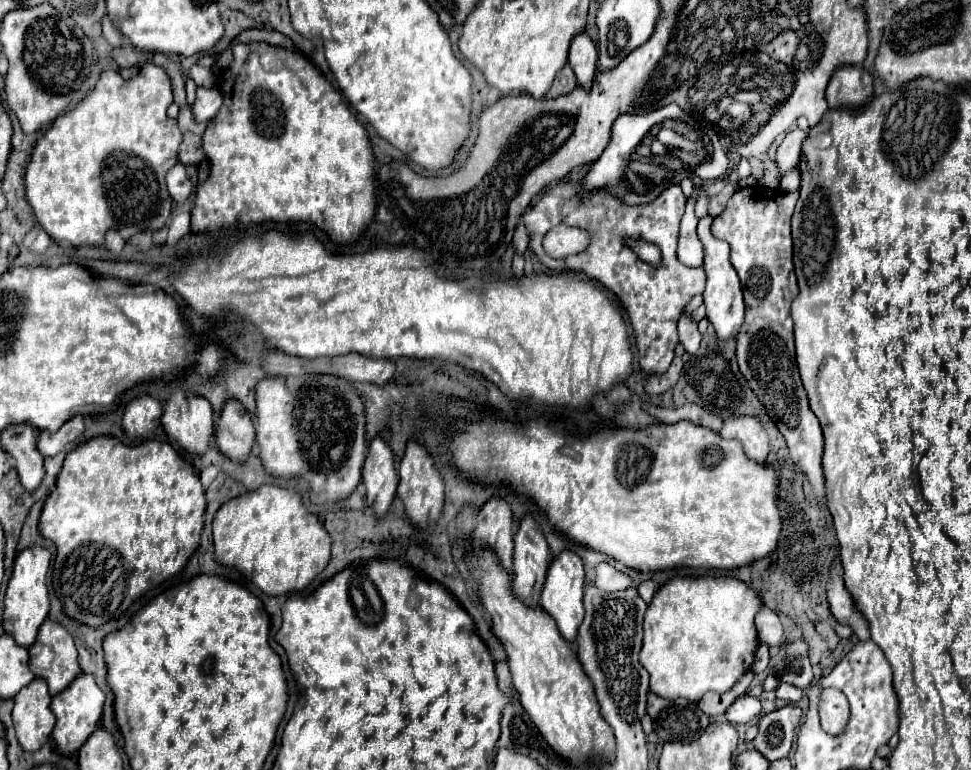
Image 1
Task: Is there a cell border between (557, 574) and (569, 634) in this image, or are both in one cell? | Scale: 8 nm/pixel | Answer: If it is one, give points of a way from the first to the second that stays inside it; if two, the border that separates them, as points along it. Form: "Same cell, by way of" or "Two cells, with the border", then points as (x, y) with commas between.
Same cell, by way of (568, 604)

